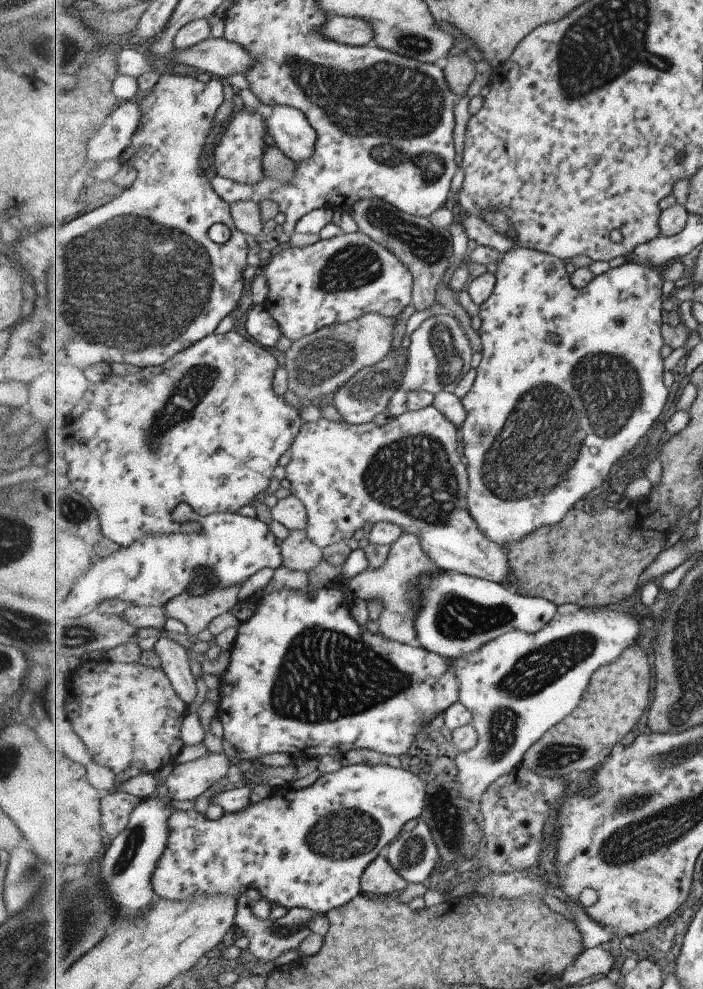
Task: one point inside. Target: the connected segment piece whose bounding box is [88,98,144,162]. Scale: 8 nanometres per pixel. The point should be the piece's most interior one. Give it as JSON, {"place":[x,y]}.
{"place":[118,131]}

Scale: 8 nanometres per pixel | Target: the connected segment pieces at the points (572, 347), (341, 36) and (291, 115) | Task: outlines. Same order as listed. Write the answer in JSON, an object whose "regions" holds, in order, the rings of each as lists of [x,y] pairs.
{"regions":[[[[518,247],[502,258],[496,273],[498,278],[496,290],[480,308],[480,316],[483,319],[480,329],[484,343],[483,361],[478,368],[479,375],[472,392],[463,398],[469,415],[466,424],[462,426],[462,440],[470,466],[472,484],[470,486],[470,510],[474,518],[478,520],[478,524],[482,526],[482,532],[486,532],[490,540],[494,540],[496,544],[502,545],[505,549],[514,542],[528,538],[534,532],[540,532],[546,526],[560,524],[574,506],[578,506],[582,498],[586,498],[588,494],[604,486],[612,468],[632,450],[636,450],[642,444],[642,440],[647,438],[646,434],[660,420],[672,394],[664,382],[666,360],[662,356],[662,348],[666,343],[662,310],[667,307],[667,303],[664,300],[664,278],[660,276],[661,270],[638,263],[628,263],[595,277],[584,288],[576,288],[572,284],[566,265],[562,258],[552,256],[548,252]]],[[[333,15],[333,19],[326,24],[326,36],[330,36],[332,42],[352,46],[369,45],[376,40],[374,26],[368,20],[340,15]]],[[[275,105],[266,124],[270,126],[270,137],[273,143],[278,145],[288,156],[291,156],[296,163],[304,164],[318,152],[317,129],[310,122],[309,116],[306,116],[306,113],[299,108]]]]}

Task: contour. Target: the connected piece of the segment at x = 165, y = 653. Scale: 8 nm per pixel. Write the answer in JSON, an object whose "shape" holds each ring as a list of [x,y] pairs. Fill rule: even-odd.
{"shape":[[[161,636],[156,644],[156,651],[163,661],[163,668],[172,680],[178,694],[192,708],[198,700],[198,684],[192,672],[188,650],[169,637]]]}

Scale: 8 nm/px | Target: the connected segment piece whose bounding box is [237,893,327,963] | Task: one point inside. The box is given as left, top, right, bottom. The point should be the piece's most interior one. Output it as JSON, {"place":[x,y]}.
{"place":[270,939]}

